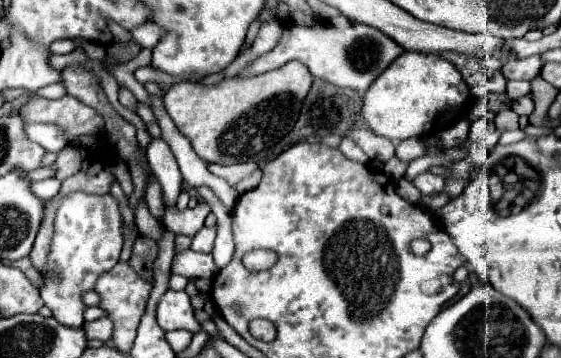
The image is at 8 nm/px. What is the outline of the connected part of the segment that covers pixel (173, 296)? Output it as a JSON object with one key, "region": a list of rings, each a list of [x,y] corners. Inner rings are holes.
{"region":[[[166,290],[156,306],[156,320],[164,332],[178,330],[178,328],[190,332],[200,330],[200,324],[194,318],[194,310],[190,306],[190,296],[186,292]]]}

